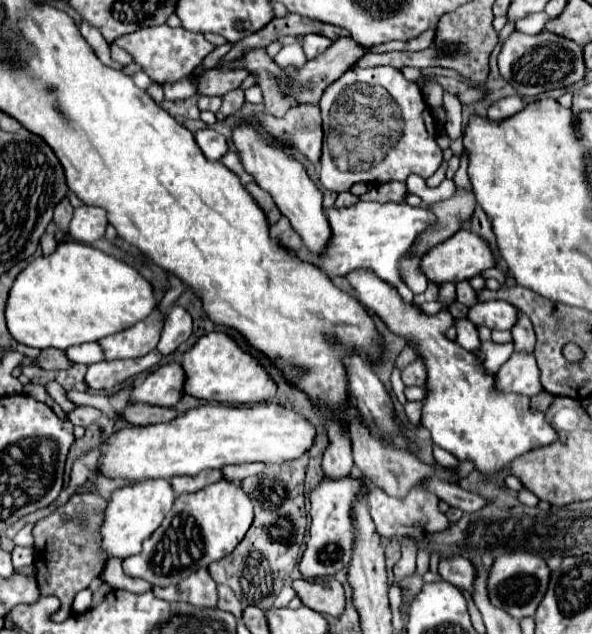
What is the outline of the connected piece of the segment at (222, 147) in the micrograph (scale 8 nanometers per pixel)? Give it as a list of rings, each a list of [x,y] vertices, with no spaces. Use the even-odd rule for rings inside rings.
[[[211,129],[197,131],[195,141],[199,143],[203,155],[209,157],[211,161],[219,161],[229,151],[229,145],[227,145],[225,137],[221,133],[217,133],[217,131],[211,131]]]

